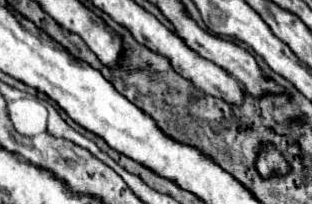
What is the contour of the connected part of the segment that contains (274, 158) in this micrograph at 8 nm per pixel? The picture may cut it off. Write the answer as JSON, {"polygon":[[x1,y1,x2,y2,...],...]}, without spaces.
{"polygon":[[263,144,261,146,261,150,257,154,257,160,255,160,255,168,257,168,257,172,263,178,283,176,283,174,289,174,291,172,291,164,271,144]]}

